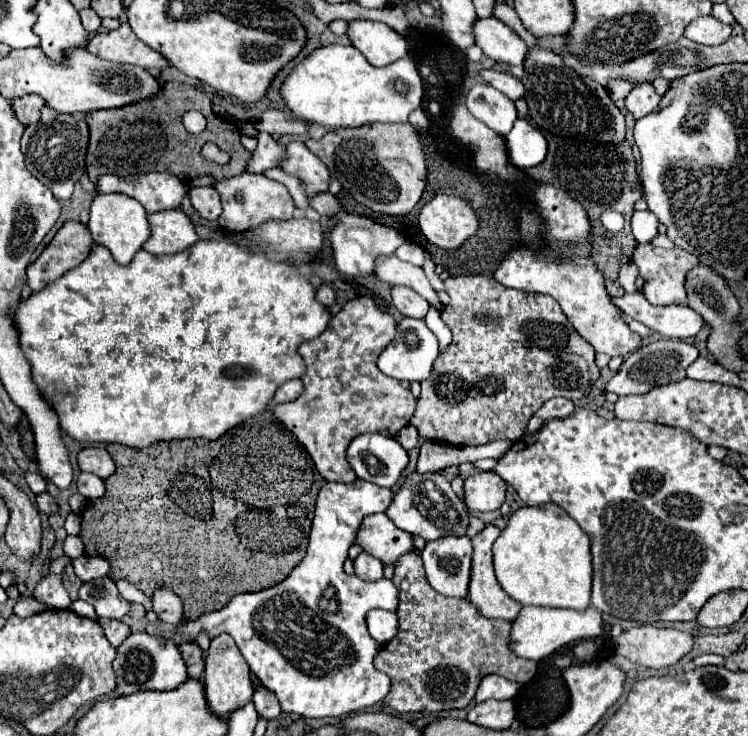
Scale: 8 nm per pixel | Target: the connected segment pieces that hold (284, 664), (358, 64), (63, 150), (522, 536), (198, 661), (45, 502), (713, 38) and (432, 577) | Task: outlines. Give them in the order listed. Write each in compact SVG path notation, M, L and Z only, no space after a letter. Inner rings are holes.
M360 478L350 484L326 482L318 492L308 552L304 560L292 570L292 574L278 586L254 594L234 596L230 604L226 604L222 610L202 614L196 620L184 620L176 634L186 636L186 640L196 640L202 632L206 632L208 638L230 634L242 656L246 658L250 670L268 690L276 694L282 712L292 712L304 718L338 718L342 714L352 714L384 700L390 688L390 680L374 668L374 656L380 650L380 644L372 640L364 616L372 608L396 612L398 588L392 584L392 580L386 578L380 578L376 582L364 582L356 576L348 576L342 566L348 558L348 548L356 542L356 534L364 516L384 512L390 506L392 498L394 492L390 488L382 488Z
M328 44L298 64L282 86L282 96L296 118L324 128L358 128L372 122L408 122L412 110L422 108L424 82L410 56L382 68L372 66L354 46Z
M50 106L42 108L42 116L36 124L26 126L22 136L22 154L26 158L28 170L46 184L58 200L68 200L72 196L74 184L86 172L86 148L88 148L88 124L72 114L60 114Z
M558 504L516 510L494 542L494 570L500 586L522 606L584 610L590 606L590 538Z
M182 642L178 650L186 662L188 678L200 680L200 676L204 676L204 652L202 652L202 648L196 642Z
M48 492L38 494L38 496L36 496L36 504L38 504L38 508L44 510L46 514L50 514L50 512L56 510L56 502L54 502L54 498L52 498Z
M700 16L700 18L692 20L692 24L688 24L684 36L698 44L716 46L716 44L722 44L724 40L728 40L730 32L732 32L732 28L728 24L718 22L714 16Z
M448 536L428 542L422 550L422 562L430 586L442 596L466 598L470 582L472 544L468 536Z

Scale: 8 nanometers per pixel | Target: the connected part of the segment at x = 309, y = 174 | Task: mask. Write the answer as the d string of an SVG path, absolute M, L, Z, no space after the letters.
M290 142L286 146L286 156L278 164L278 168L290 176L296 176L302 182L308 198L320 192L328 192L330 170L306 148L304 142Z

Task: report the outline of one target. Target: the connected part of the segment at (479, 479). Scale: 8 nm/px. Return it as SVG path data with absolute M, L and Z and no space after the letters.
M476 472L464 480L468 510L498 510L506 498L506 482L496 472Z

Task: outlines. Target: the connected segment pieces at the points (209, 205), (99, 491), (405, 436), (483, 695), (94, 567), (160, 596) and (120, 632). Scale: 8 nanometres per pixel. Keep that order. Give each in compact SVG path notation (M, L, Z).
M194 186L190 188L190 202L206 220L218 220L222 214L220 194L214 186Z
M80 472L78 476L78 492L86 498L100 498L104 496L106 488L104 488L104 480L94 476L94 474L88 474L88 472Z
M404 426L402 430L400 430L400 434L396 436L396 440L410 452L412 448L416 448L416 444L420 442L420 436L418 436L418 432L416 432L416 428L414 426Z
M488 674L482 678L480 686L478 686L478 692L474 696L474 702L484 702L488 698L496 698L496 700L510 700L516 696L520 684L516 682L510 682L510 680L504 680L502 676L496 676L496 674Z
M78 556L74 560L68 560L72 566L74 566L74 572L76 576L82 580L82 582L90 582L94 578L100 578L100 576L106 576L110 566L104 558L100 556Z
M156 590L152 596L154 602L154 612L158 614L158 618L162 622L170 622L170 624L178 624L184 618L184 610L182 610L182 600L168 590Z
M100 618L98 622L100 622L100 626L104 628L104 634L106 634L108 642L110 642L114 648L118 648L118 646L120 646L120 644L126 640L126 636L130 634L128 624L124 624L124 622L120 622L120 620L108 620L108 618Z

